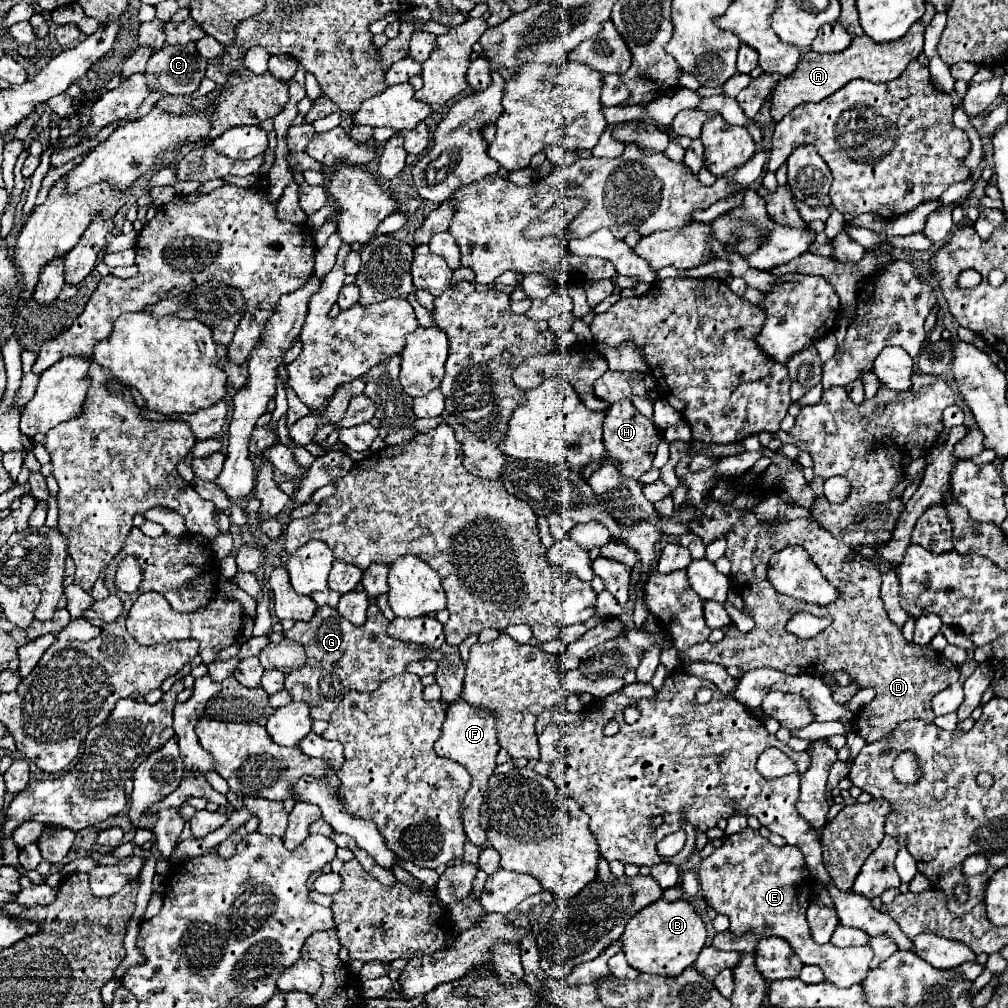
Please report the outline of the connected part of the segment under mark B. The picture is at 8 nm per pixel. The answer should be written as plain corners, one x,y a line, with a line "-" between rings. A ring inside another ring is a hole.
656,901
636,913
624,933
622,933
622,947
626,961
638,969
640,973
664,975
664,977
678,977
686,967
694,965
698,953
706,943
706,927
694,907
684,901

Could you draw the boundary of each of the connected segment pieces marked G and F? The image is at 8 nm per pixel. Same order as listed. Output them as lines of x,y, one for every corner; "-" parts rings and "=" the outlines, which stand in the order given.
376,603
368,607
368,619
364,625
356,627
334,607
318,607
310,621
296,621
290,631
284,631
286,639
294,639
306,649
306,663
286,675
286,689
292,693
294,701
304,701
310,709
312,719
328,721
330,713
336,709
344,693
356,691
374,691
388,677
404,673
404,667
410,661
422,659
422,651
402,639
394,639
386,633
388,619
382,615
=
462,697
454,703
448,705
446,709
446,719
442,723
442,735
434,745
434,751
440,757
448,757
460,765
464,765
472,777
472,787
466,791
464,801
462,801
462,825
466,831
466,837
482,847
486,843
486,833
478,825
480,817
480,805
484,799
484,791
488,789
488,779
494,773
496,767
496,755
500,751
498,745
498,731
496,731
496,717
488,709
478,709
466,703

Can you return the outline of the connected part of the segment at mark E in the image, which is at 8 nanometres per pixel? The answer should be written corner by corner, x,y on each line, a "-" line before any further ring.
746,827
726,837
724,845
702,861
698,881
706,903
730,919
730,931
734,935
752,931
756,937
782,937
804,965
818,965
826,981
838,987
852,987
864,981
864,973
874,957
870,945
840,949
834,945
818,945
810,935
806,909
814,895
814,879
800,849
790,845
774,847
758,831

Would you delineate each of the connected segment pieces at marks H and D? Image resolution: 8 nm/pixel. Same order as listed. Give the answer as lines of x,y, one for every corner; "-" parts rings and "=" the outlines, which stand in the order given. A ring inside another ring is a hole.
618,401
616,405
608,407
604,419
604,445
608,449
608,457
620,461
618,471
624,477
638,479
642,473
646,473
652,467
660,439
662,439
662,431
654,427
654,423
648,421
644,415
640,415
638,409
632,405
632,401
=
754,515
744,517
744,521
738,521
736,529
726,537
726,541
726,557
732,563
732,589
736,589
736,593
744,599
746,609
756,621
756,627
746,635
738,629
732,629
732,633
726,633
720,643
704,641
692,645
688,651
682,651
678,655
680,663
688,665
694,661
708,661
724,667
736,665
742,671
770,667
784,673
808,673
816,677
824,677
826,673
844,669
848,675
852,675
854,685
834,691
834,699
838,703
848,703
860,685
876,689
876,699
864,705
856,715
856,733
860,733
868,743
888,737
898,727
898,723
906,719
922,719
928,723
934,721
936,715
932,711
932,697
952,685
952,681
956,681
960,673
956,665
940,651
934,651
930,645
920,647
906,643
902,631
890,625
880,601
880,573
876,573
876,569
868,565
866,557
856,555
854,559
850,559
852,549
844,551
844,543
836,541
826,529
810,519
788,521
788,525
784,525
784,529
776,533
776,537
772,537
772,533
768,533
768,525
760,525
760,529
756,529
-
788,545
805,547
809,554
817,551
816,555
810,557
829,583
839,590
836,601
832,601
830,605
812,605
796,601
792,597
784,597
776,593
776,589
772,589
766,577
768,561
776,551
-
800,611
812,613
816,617
830,615
832,623
816,637
800,639
786,633
786,623

